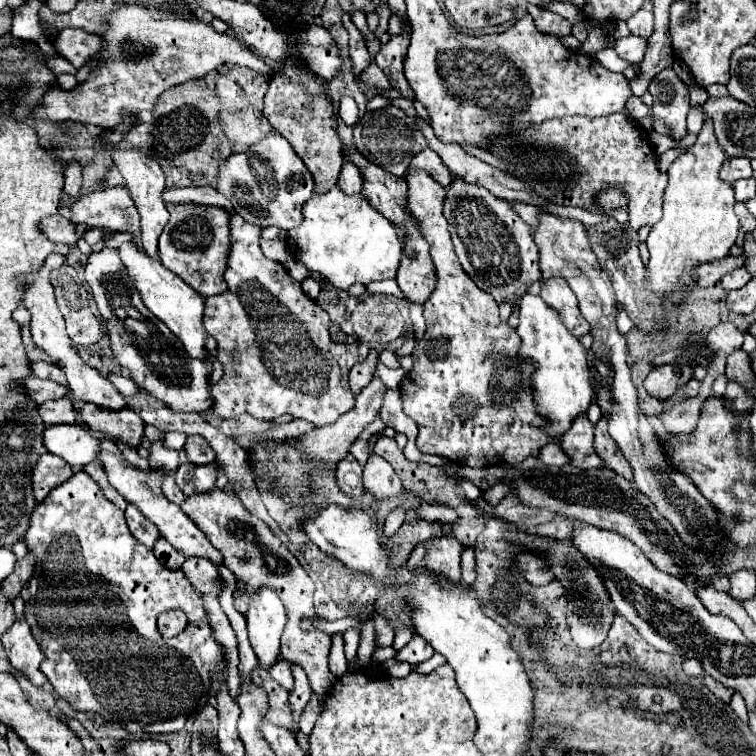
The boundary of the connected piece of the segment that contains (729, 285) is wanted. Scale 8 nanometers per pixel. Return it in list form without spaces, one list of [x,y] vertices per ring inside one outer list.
[[[739,267],[739,269],[723,275],[719,283],[721,283],[721,287],[723,287],[725,291],[733,291],[733,289],[741,289],[749,279],[751,279],[749,271],[747,271],[745,267]]]

